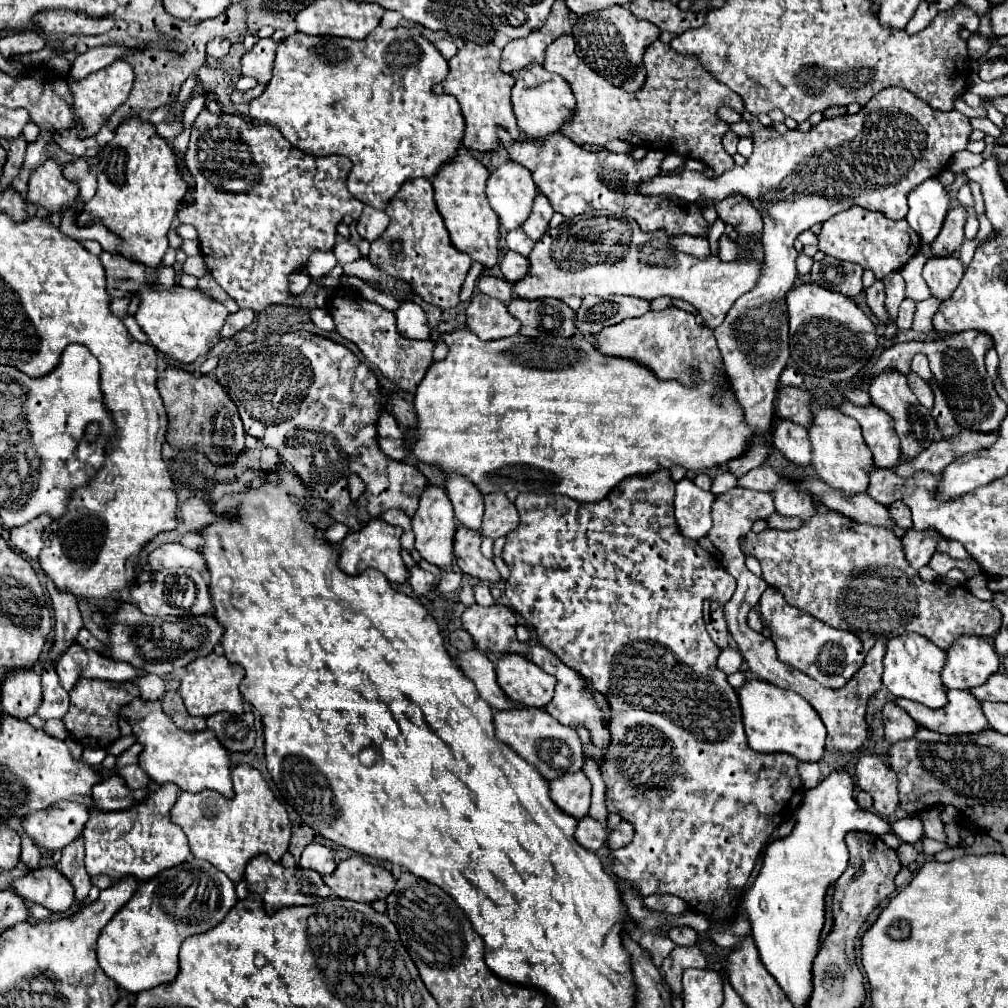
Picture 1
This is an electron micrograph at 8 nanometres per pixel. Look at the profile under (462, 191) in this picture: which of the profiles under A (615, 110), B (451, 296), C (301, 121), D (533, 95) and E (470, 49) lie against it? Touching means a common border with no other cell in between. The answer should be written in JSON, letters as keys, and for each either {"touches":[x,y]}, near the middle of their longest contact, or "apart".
{"A":"apart","B":{"touches":[445,226]},"C":{"touches":[446,161]},"D":"apart","E":{"touches":[467,148]}}

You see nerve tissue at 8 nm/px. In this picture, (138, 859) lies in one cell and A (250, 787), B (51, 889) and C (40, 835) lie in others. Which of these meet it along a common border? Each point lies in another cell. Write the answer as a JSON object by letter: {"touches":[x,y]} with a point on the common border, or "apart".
{"A":{"touches":[180,826]},"B":"apart","C":{"touches":[85,824]}}

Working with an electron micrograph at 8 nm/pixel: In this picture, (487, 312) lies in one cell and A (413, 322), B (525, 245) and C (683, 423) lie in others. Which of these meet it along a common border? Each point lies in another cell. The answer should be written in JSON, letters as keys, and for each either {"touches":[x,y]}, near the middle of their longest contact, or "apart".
{"A":"apart","B":"apart","C":{"touches":[492,339]}}

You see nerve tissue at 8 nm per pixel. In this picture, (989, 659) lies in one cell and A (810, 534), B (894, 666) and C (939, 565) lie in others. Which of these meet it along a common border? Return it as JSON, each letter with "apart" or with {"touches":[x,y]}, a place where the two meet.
{"A":{"touches":[968,634]},"B":{"touches":[941,670]},"C":"apart"}

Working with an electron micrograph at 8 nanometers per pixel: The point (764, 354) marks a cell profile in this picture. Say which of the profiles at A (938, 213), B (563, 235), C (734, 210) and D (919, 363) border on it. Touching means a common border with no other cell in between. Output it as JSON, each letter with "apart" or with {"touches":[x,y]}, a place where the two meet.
{"A":{"touches":[923,182]},"B":{"touches":[741,294]},"C":{"touches":[752,204]},"D":"apart"}

